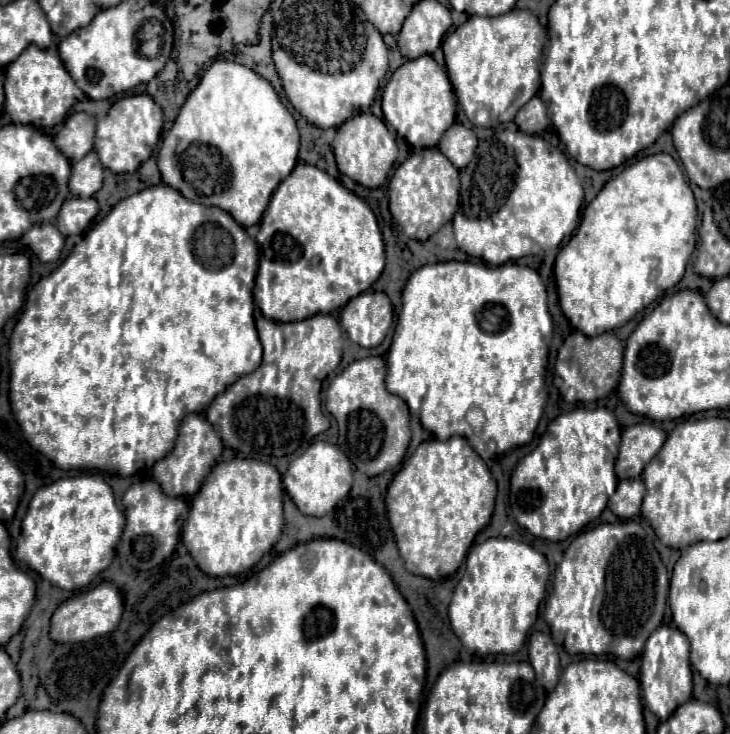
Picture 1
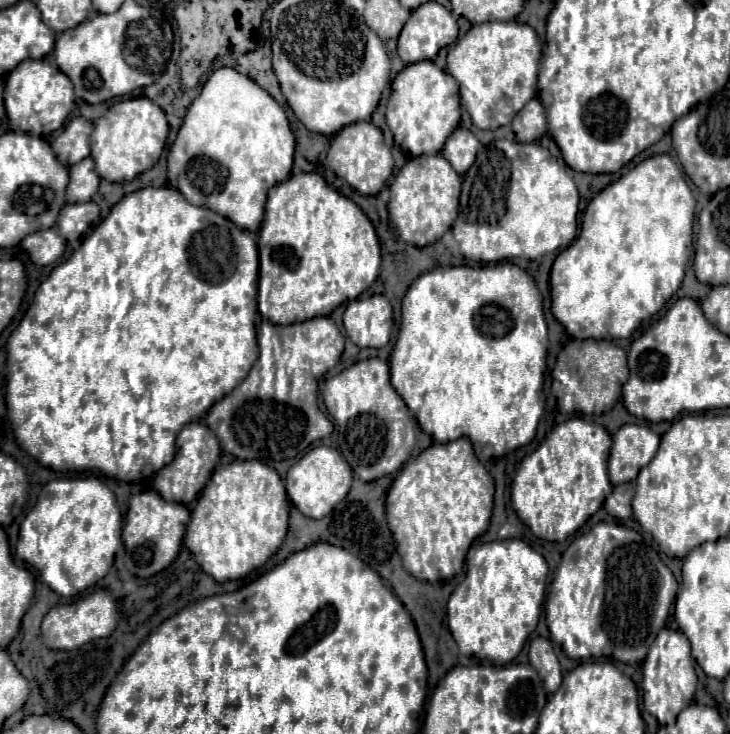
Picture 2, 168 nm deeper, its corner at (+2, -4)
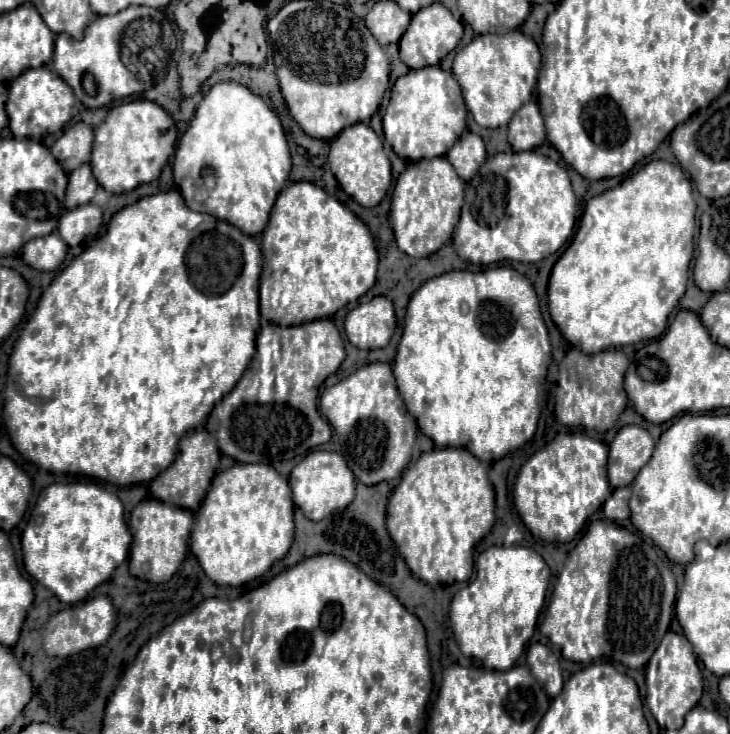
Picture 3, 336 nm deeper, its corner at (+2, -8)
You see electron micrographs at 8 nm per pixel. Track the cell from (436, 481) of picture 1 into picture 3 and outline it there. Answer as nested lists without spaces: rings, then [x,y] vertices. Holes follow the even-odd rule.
[[[436,448],[410,464],[388,500],[388,532],[412,574],[428,584],[466,582],[474,568],[472,550],[494,524],[494,488],[482,462],[466,448]]]

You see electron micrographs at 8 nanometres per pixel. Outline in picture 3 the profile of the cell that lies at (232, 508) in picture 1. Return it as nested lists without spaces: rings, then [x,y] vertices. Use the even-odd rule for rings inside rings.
[[[236,462],[232,468],[214,476],[208,494],[198,510],[190,536],[190,550],[198,558],[206,576],[220,586],[242,586],[262,576],[276,560],[288,554],[294,536],[294,504],[288,480],[269,464]]]

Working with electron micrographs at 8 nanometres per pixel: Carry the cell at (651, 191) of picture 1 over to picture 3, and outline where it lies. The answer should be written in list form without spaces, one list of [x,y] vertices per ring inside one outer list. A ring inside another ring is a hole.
[[[664,160],[648,162],[620,186],[588,200],[578,232],[568,250],[554,264],[548,284],[550,316],[574,348],[594,354],[604,348],[658,338],[666,330],[668,314],[686,292],[694,252],[694,212],[696,202],[692,198],[690,180],[678,164]]]

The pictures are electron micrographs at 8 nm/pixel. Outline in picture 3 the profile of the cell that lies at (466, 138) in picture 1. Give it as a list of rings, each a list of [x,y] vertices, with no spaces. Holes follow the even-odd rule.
[[[464,132],[448,150],[446,158],[456,168],[456,174],[462,180],[470,180],[476,174],[476,170],[482,166],[482,162],[486,160],[484,142],[480,136],[472,132]]]

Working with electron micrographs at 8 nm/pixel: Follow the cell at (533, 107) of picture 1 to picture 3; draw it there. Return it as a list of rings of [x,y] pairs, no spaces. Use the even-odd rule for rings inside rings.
[[[536,102],[524,104],[508,126],[508,142],[516,152],[534,150],[546,138],[544,118]]]

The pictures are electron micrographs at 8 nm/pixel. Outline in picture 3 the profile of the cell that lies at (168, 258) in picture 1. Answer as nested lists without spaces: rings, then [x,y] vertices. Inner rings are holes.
[[[158,192],[144,196],[134,204],[118,210],[106,226],[106,232],[88,246],[80,256],[64,268],[52,284],[42,292],[32,318],[26,322],[22,336],[18,338],[10,356],[4,400],[4,424],[14,448],[30,462],[52,474],[78,474],[99,481],[130,486],[152,482],[176,456],[176,446],[182,434],[204,424],[214,404],[234,390],[242,374],[246,372],[254,352],[256,335],[260,329],[259,284],[262,272],[262,254],[252,236],[242,234],[236,226],[220,222],[208,214],[190,210],[184,204],[180,192]],[[30,366],[36,366],[34,380],[30,378]]]

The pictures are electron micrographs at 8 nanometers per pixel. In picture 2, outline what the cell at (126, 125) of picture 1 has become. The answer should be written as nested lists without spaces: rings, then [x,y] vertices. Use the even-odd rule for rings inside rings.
[[[132,97],[110,106],[110,110],[94,122],[92,158],[100,178],[108,182],[126,182],[150,170],[168,138],[168,122],[164,110],[147,97]]]

